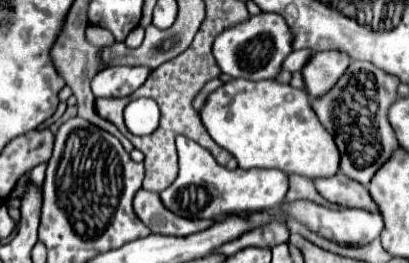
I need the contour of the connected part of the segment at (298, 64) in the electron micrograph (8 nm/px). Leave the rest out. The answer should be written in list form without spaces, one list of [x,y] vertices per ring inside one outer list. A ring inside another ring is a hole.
[[[304,49],[304,51],[294,51],[294,53],[290,53],[288,57],[284,60],[282,64],[281,71],[288,71],[290,73],[290,80],[292,78],[292,73],[300,71],[302,67],[304,67],[304,63],[308,61],[308,57],[310,57],[312,53],[310,50]]]

